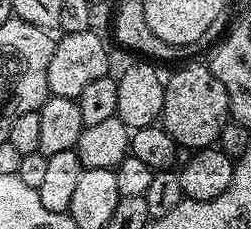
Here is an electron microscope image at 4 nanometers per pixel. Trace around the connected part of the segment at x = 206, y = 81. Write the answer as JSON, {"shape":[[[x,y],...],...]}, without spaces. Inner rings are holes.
{"shape":[[[204,63],[189,64],[181,68],[173,77],[165,80],[165,97],[163,98],[163,110],[161,111],[160,123],[171,134],[176,144],[182,144],[194,150],[199,148],[212,148],[221,139],[221,131],[225,124],[230,123],[229,99],[227,90],[223,90],[223,82],[215,78],[215,74]]]}

